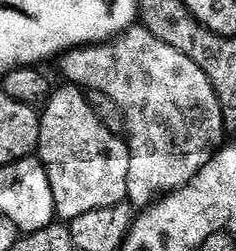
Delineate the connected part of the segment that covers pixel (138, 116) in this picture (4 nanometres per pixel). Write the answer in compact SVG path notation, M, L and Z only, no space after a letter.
M136 25L105 45L69 52L61 63L67 84L112 97L125 113L132 168L128 199L135 208L151 206L162 195L161 191L173 193L187 186L186 175L194 167L194 159L186 151L186 143L190 143L190 107L194 103L186 95L190 95L190 83L202 79L200 65L192 57L184 57L180 49L172 49L172 45Z

